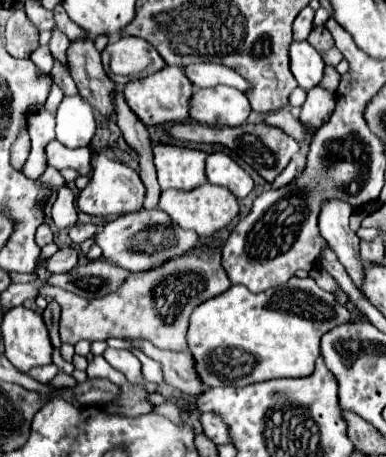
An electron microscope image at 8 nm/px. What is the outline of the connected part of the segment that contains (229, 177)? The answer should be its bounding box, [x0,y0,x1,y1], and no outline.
[205,151,253,199]

